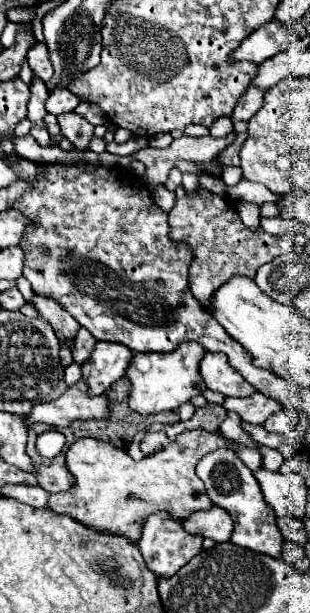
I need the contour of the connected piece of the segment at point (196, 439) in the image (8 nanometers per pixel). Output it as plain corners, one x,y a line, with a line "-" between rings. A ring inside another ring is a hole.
219,430
183,432
167,448
145,456
139,462
135,462
125,450
119,450
107,442
95,438
79,438
65,454
67,468
75,476
75,484
67,492
53,494
49,498
49,508
57,514
73,516
89,528
111,530
137,542
141,538
147,516
155,512
165,510
177,518
189,518
197,510
211,510
213,502
209,500
195,468
199,460
209,452
217,448
231,448
231,444
235,446
233,450
237,452
237,456
241,456
241,460
253,472
263,468
259,448
249,448
241,442
229,440

